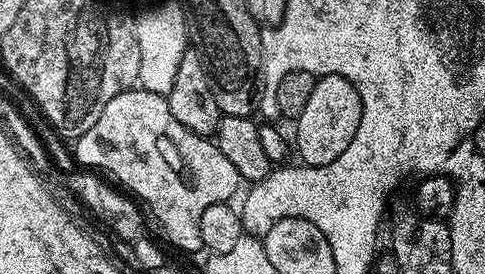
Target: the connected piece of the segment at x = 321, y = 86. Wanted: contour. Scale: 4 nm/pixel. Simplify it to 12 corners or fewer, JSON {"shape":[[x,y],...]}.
{"shape":[[314,80],[295,119],[306,166],[327,167],[361,131],[359,91]]}

